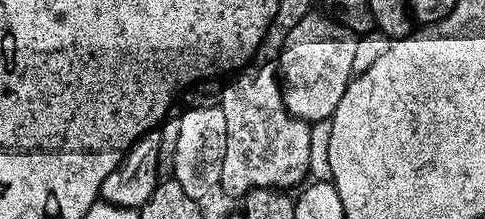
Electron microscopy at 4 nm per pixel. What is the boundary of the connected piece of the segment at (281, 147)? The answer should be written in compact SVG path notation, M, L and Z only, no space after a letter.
M258 63L244 66L234 76L236 79L224 86L221 100L227 126L227 144L219 187L236 191L239 197L258 187L298 188L308 178L307 170L311 167L312 124L296 119L287 112L276 64Z

